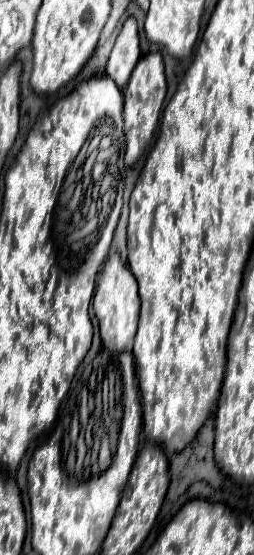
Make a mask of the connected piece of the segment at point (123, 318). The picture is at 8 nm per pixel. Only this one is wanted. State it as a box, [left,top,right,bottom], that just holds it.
[92,253,140,351]

